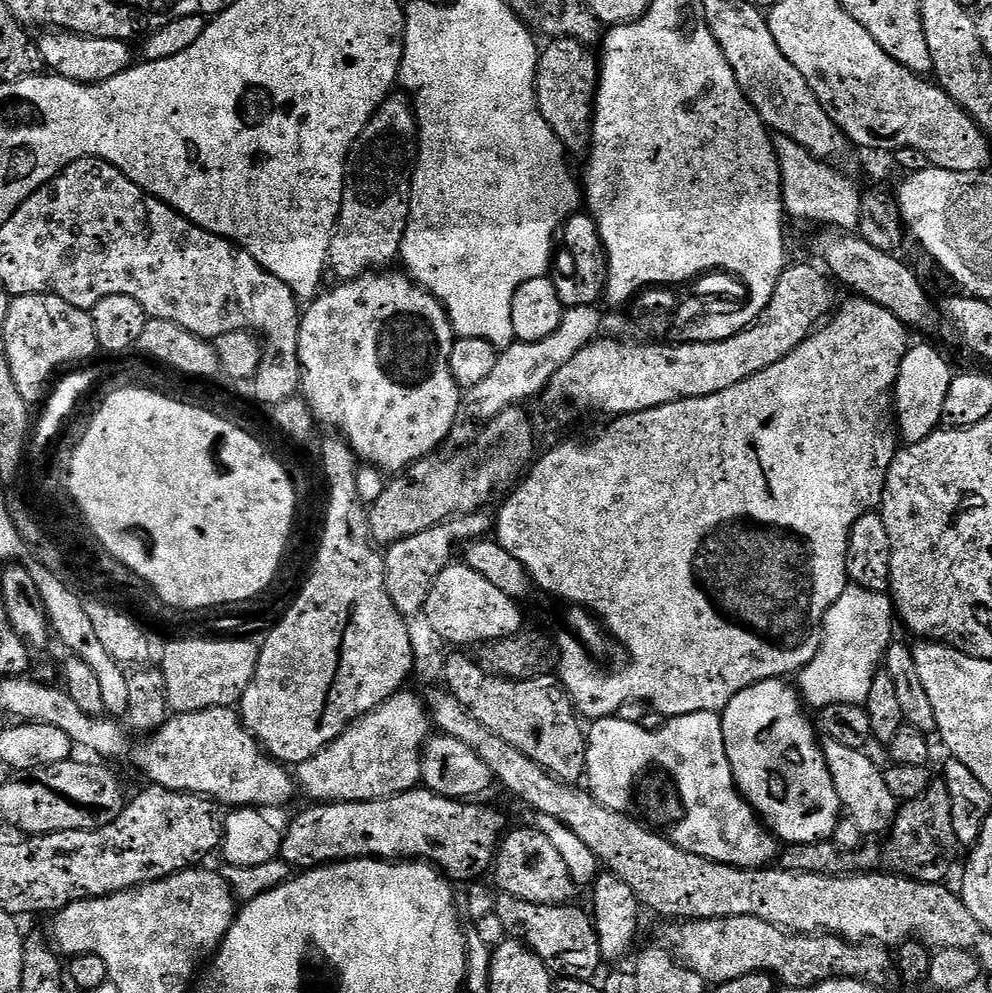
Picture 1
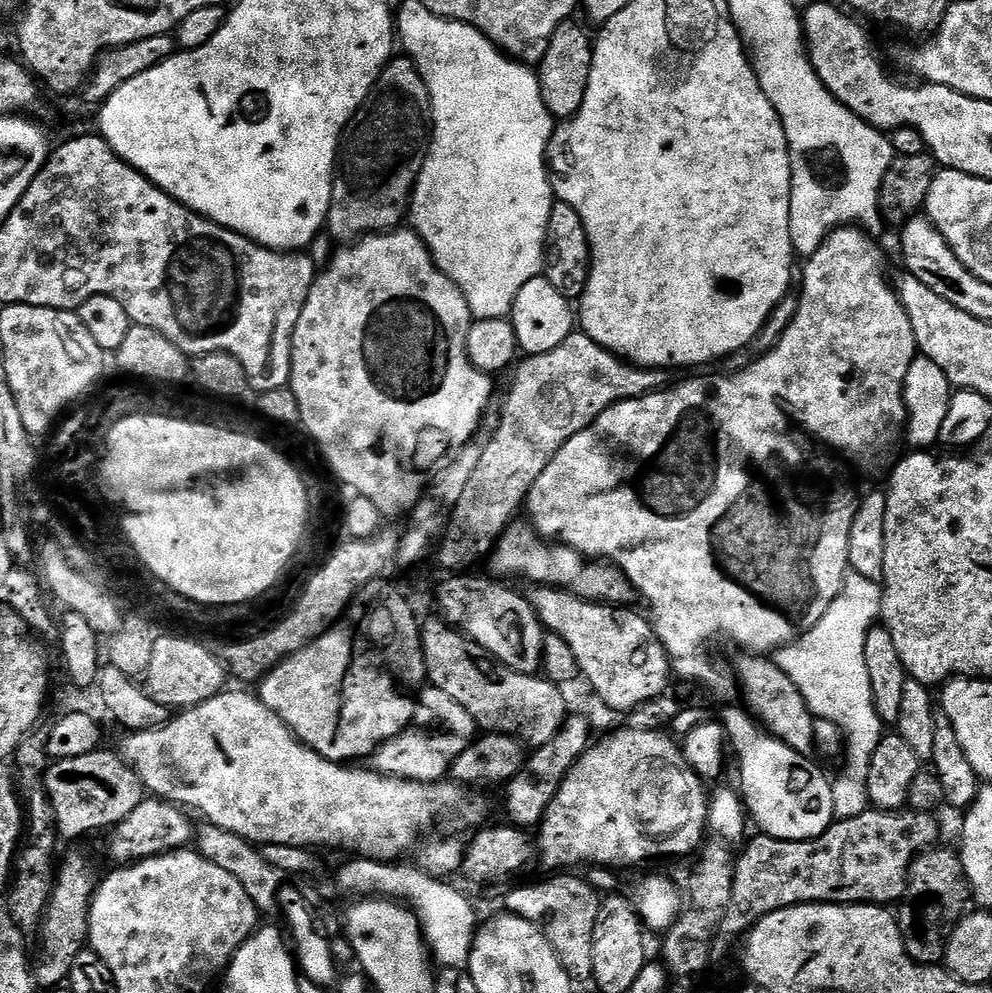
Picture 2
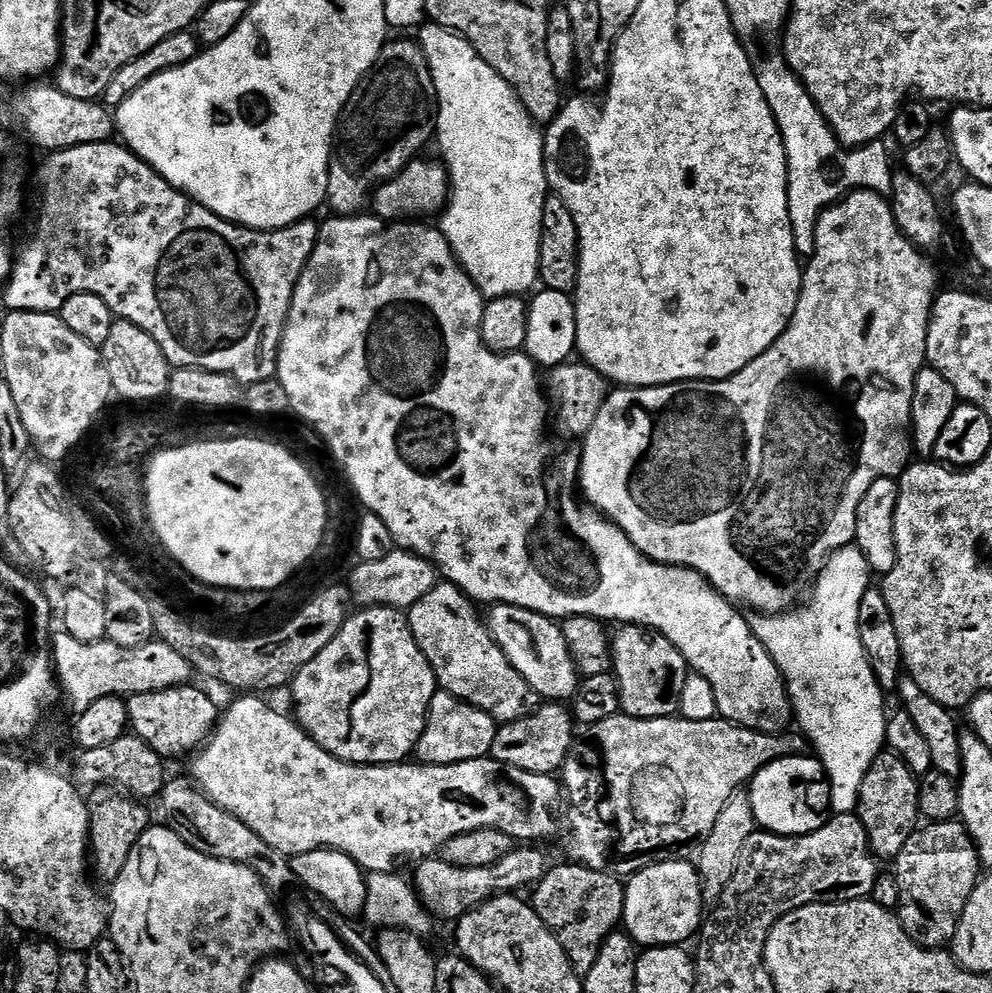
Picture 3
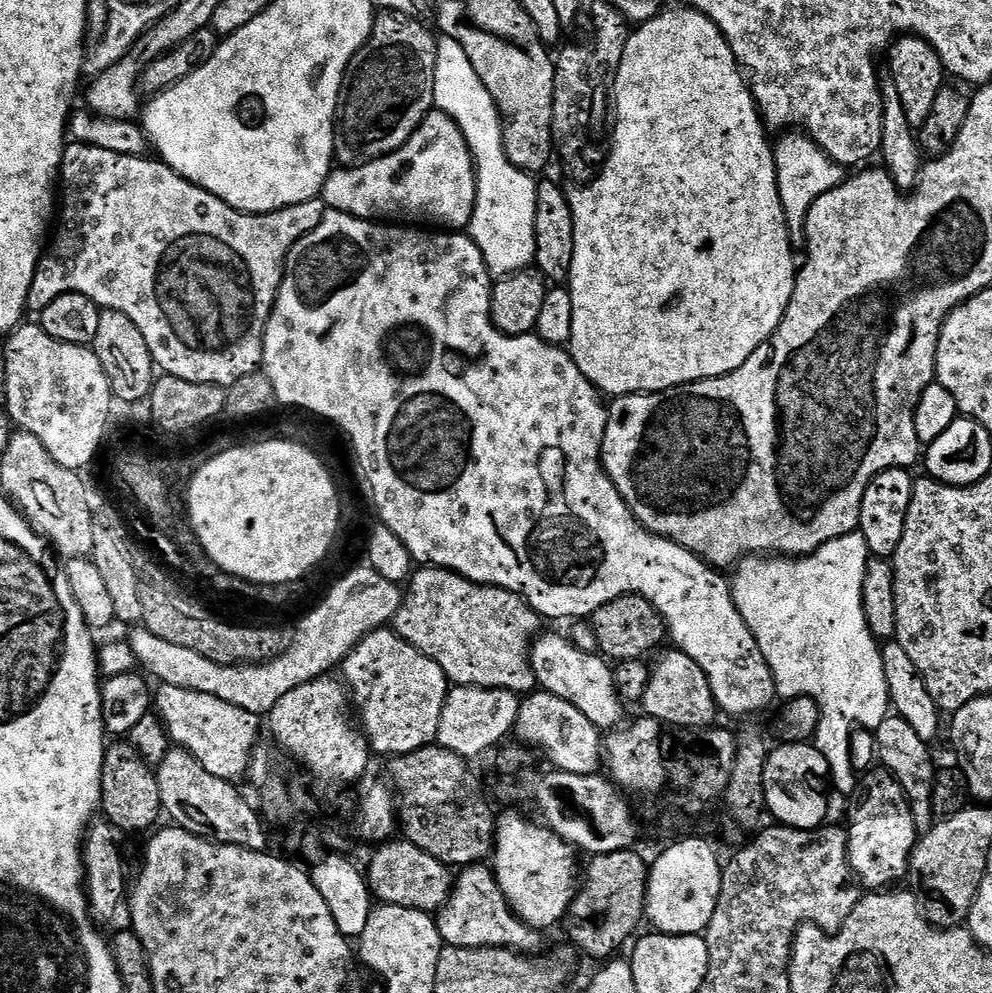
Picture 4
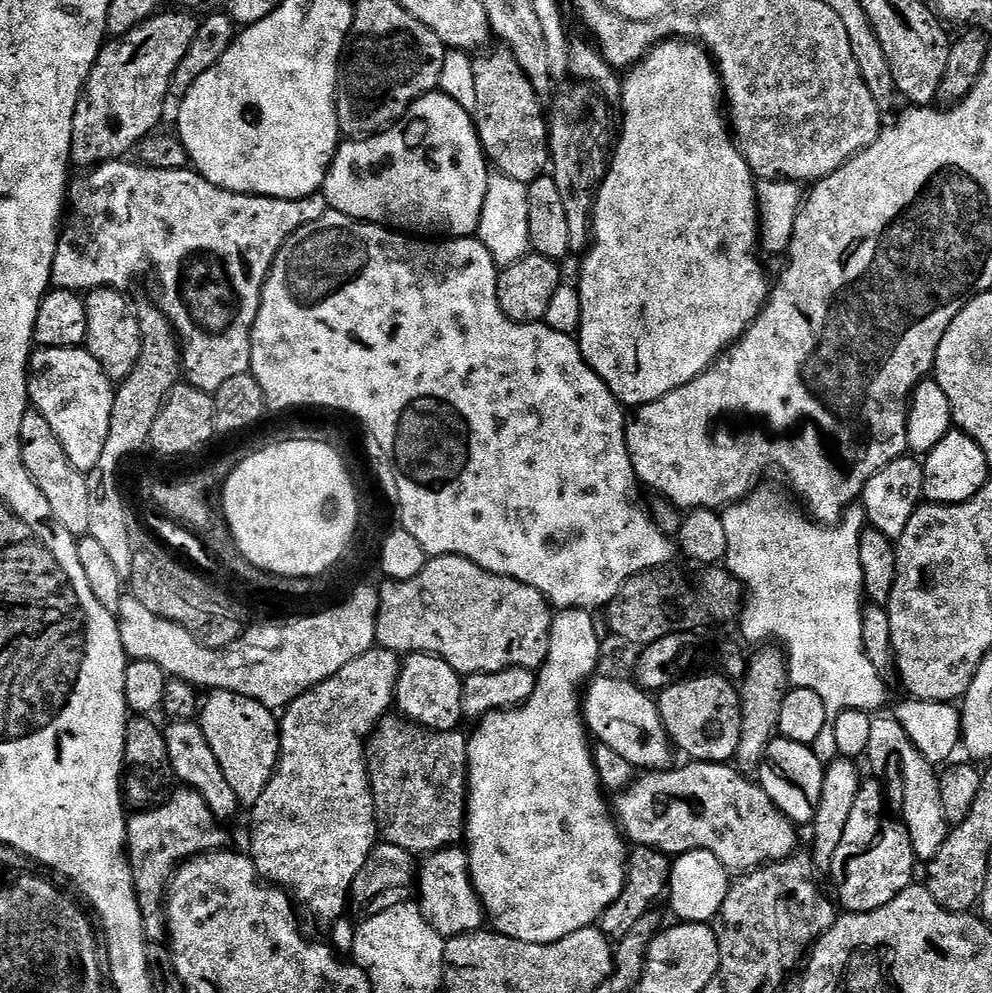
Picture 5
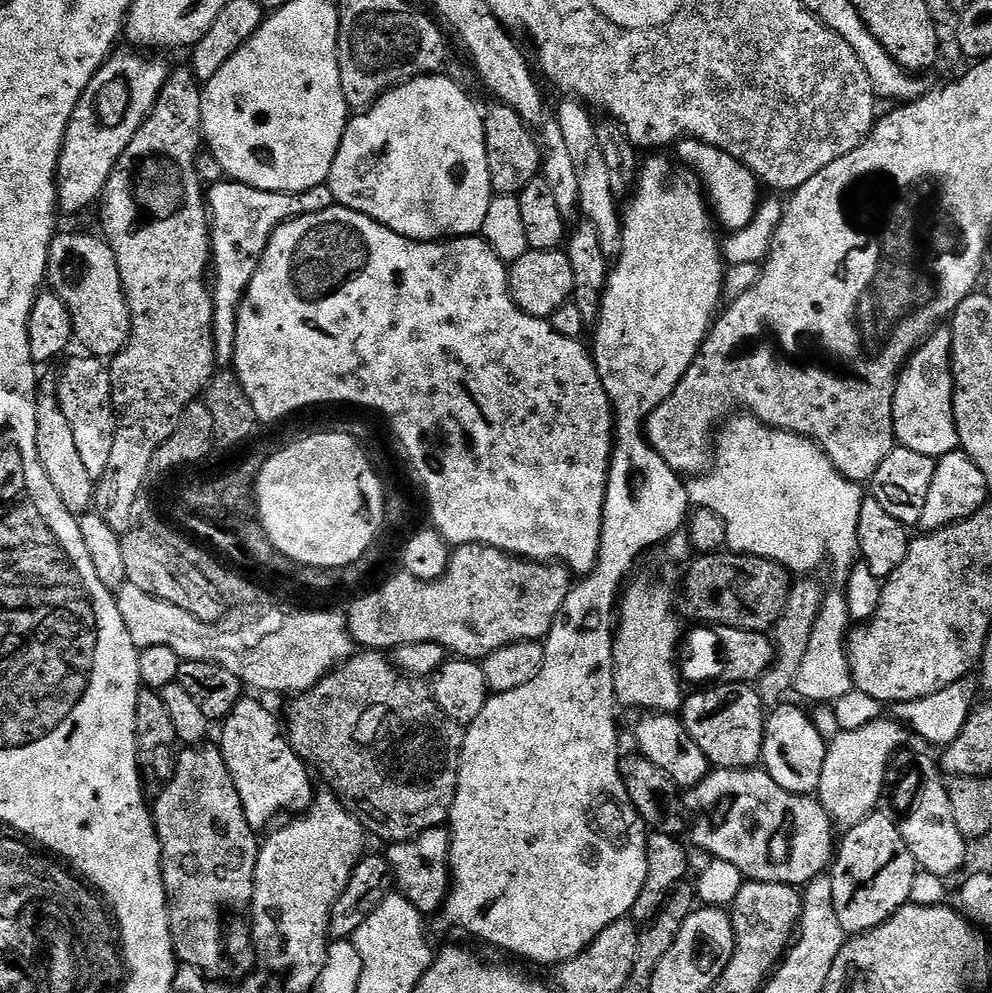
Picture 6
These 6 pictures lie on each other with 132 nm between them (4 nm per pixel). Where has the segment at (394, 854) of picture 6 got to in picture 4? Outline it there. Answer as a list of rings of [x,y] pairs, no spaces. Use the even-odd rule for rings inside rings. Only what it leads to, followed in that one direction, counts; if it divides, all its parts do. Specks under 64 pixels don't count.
[[[487,863],[469,864],[455,877],[450,898],[434,916],[441,941],[450,948],[510,948],[525,954],[541,951],[541,933],[520,920],[502,894]]]

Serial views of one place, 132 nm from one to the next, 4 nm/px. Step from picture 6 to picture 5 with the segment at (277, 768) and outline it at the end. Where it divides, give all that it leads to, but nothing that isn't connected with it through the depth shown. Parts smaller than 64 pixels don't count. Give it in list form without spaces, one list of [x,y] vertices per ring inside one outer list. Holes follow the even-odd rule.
[[[212,690],[203,697],[198,708],[198,722],[206,740],[210,742],[210,750],[214,750],[214,758],[218,758],[218,766],[222,766],[222,774],[226,774],[226,782],[230,782],[230,790],[240,800],[241,805],[251,806],[262,798],[262,790],[270,782],[272,772],[280,757],[280,726],[278,716],[271,708],[254,698],[246,698],[242,694],[234,694],[230,690]]]

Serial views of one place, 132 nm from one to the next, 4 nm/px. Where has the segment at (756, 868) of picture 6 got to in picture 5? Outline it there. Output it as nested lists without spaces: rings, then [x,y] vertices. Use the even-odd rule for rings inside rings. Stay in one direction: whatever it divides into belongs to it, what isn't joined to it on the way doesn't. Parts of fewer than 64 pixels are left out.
[[[685,763],[685,768],[673,766],[667,770],[648,770],[637,775],[625,792],[614,800],[614,816],[623,835],[633,845],[653,848],[669,858],[677,858],[690,851],[713,852],[718,861],[736,874],[753,868],[763,868],[775,860],[785,860],[797,851],[797,825],[785,818],[755,779],[749,778],[731,763]]]

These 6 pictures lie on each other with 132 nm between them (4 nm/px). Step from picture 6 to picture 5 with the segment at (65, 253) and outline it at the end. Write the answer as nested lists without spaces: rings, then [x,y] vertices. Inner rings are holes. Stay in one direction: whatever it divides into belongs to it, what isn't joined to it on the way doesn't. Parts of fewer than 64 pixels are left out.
[[[94,288],[84,296],[88,319],[88,352],[104,367],[104,372],[113,382],[119,382],[134,370],[142,350],[139,315],[128,305],[123,291],[114,288]]]

